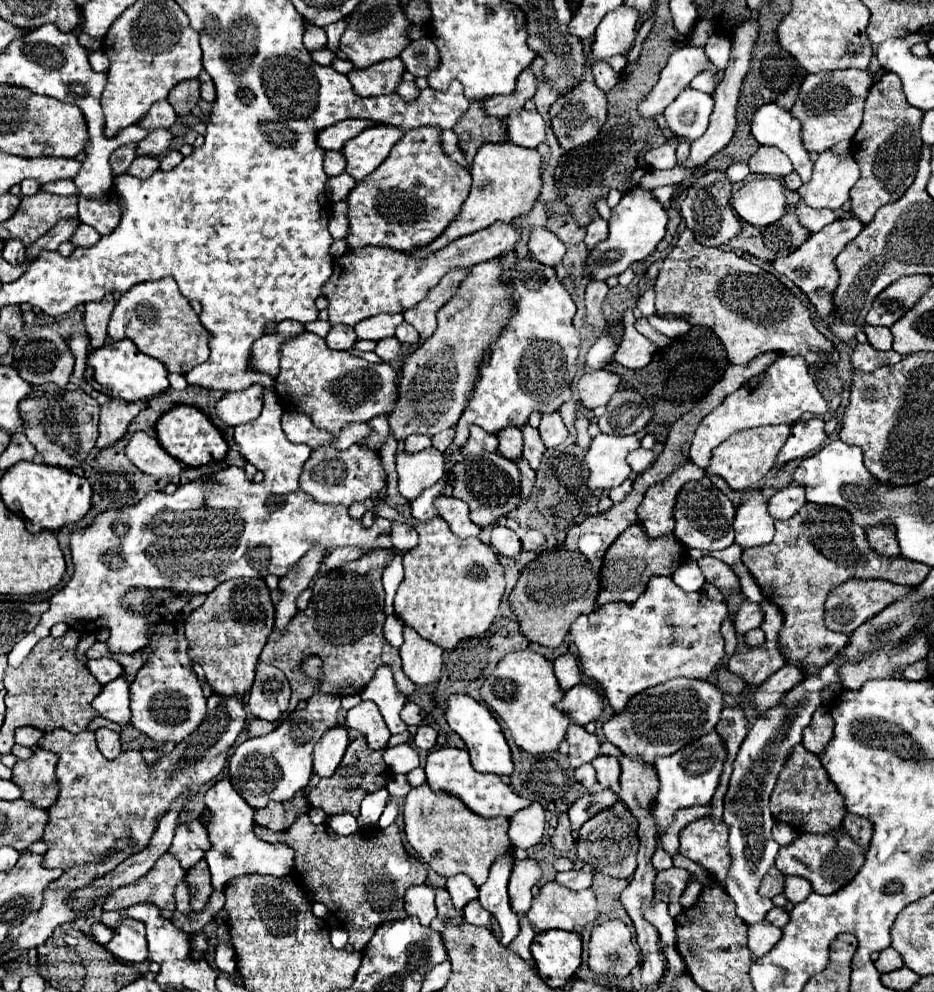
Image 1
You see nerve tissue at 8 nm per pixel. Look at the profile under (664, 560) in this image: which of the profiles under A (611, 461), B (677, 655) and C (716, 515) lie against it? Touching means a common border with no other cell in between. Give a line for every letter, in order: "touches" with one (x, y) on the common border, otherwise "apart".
A: apart
B: touches (640, 595)
C: touches (680, 542)

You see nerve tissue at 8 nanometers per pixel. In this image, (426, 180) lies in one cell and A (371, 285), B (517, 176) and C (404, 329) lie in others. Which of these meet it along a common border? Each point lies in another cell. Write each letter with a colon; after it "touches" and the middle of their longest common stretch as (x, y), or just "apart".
A: touches (381, 246)
B: touches (454, 217)
C: apart

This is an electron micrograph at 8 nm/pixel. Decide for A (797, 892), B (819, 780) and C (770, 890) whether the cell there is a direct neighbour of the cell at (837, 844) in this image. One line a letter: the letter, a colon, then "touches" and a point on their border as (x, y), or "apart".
A: touches (804, 878)
B: touches (820, 833)
C: touches (779, 870)

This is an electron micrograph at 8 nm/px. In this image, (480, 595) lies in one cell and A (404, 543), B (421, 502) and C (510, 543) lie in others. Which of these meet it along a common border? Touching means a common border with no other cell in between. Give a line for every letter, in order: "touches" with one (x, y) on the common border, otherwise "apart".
A: touches (417, 539)
B: touches (418, 519)
C: touches (494, 549)

